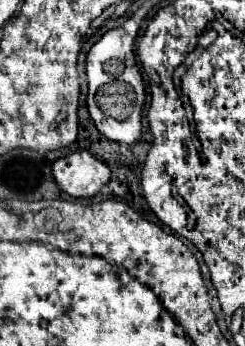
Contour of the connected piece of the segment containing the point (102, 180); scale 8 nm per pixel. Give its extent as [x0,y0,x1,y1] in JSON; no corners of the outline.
[53,150,111,198]

